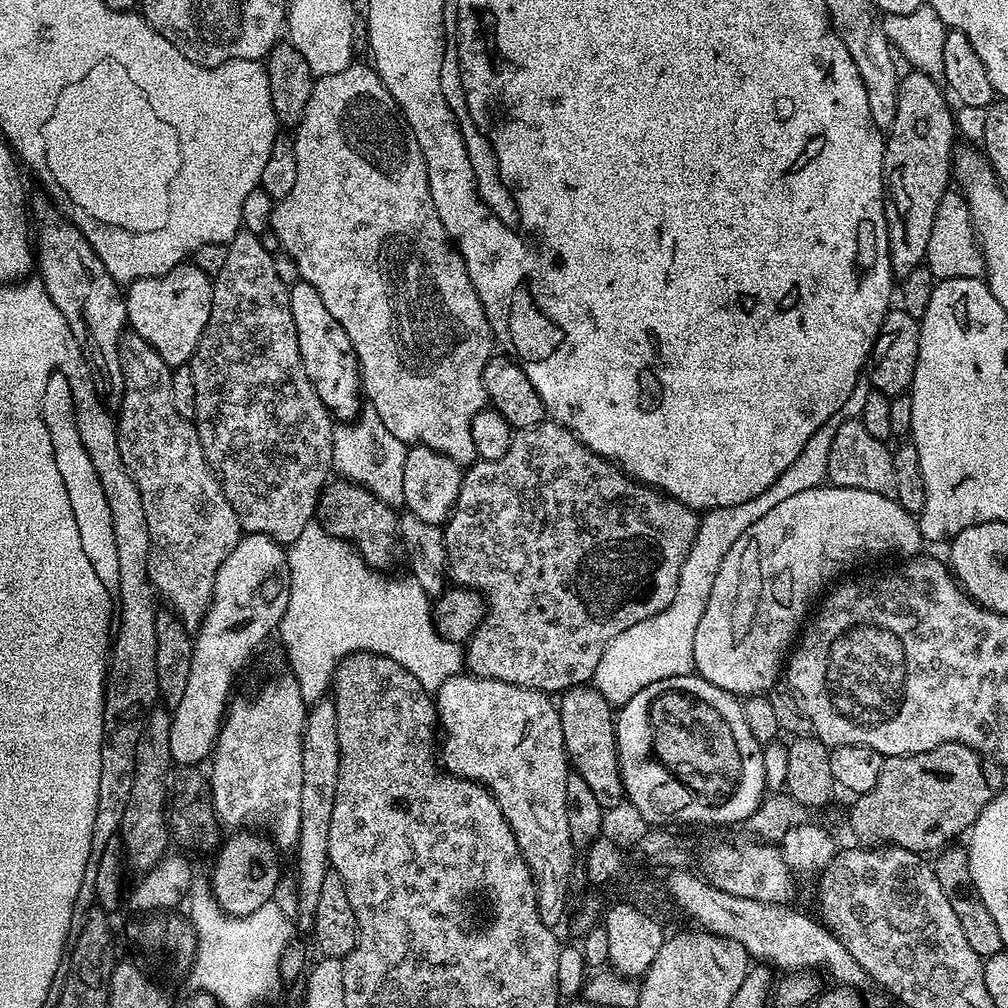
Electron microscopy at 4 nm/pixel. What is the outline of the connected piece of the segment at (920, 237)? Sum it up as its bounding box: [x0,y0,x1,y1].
[884,71,956,278]

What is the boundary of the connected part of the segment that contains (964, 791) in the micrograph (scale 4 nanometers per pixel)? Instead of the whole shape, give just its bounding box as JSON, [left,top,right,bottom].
[848,742,1005,854]

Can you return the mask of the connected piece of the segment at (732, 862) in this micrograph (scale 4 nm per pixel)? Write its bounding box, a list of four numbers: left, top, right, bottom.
[703,842,793,904]

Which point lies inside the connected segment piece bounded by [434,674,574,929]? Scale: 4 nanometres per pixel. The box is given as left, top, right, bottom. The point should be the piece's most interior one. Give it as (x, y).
(509, 738)

